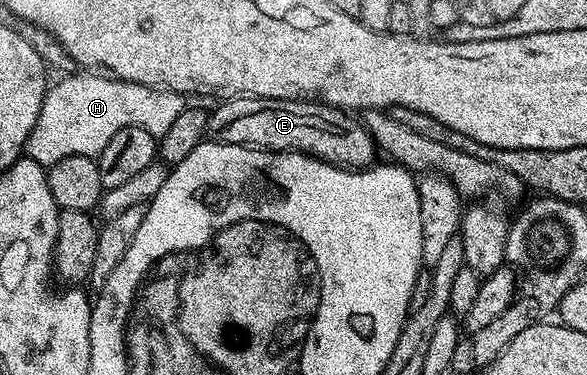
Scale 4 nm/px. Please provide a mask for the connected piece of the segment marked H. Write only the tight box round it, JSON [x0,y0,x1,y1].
[24,70,187,166]

